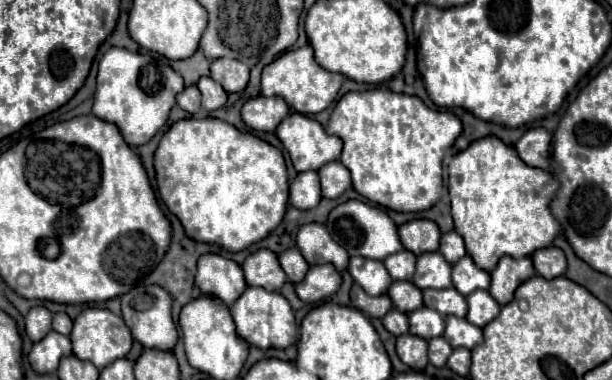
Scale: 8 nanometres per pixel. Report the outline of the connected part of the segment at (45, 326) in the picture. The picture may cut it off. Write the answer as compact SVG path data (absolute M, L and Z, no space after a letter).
M41 305L33 307L25 317L25 327L31 341L41 341L41 337L51 331L51 311Z

